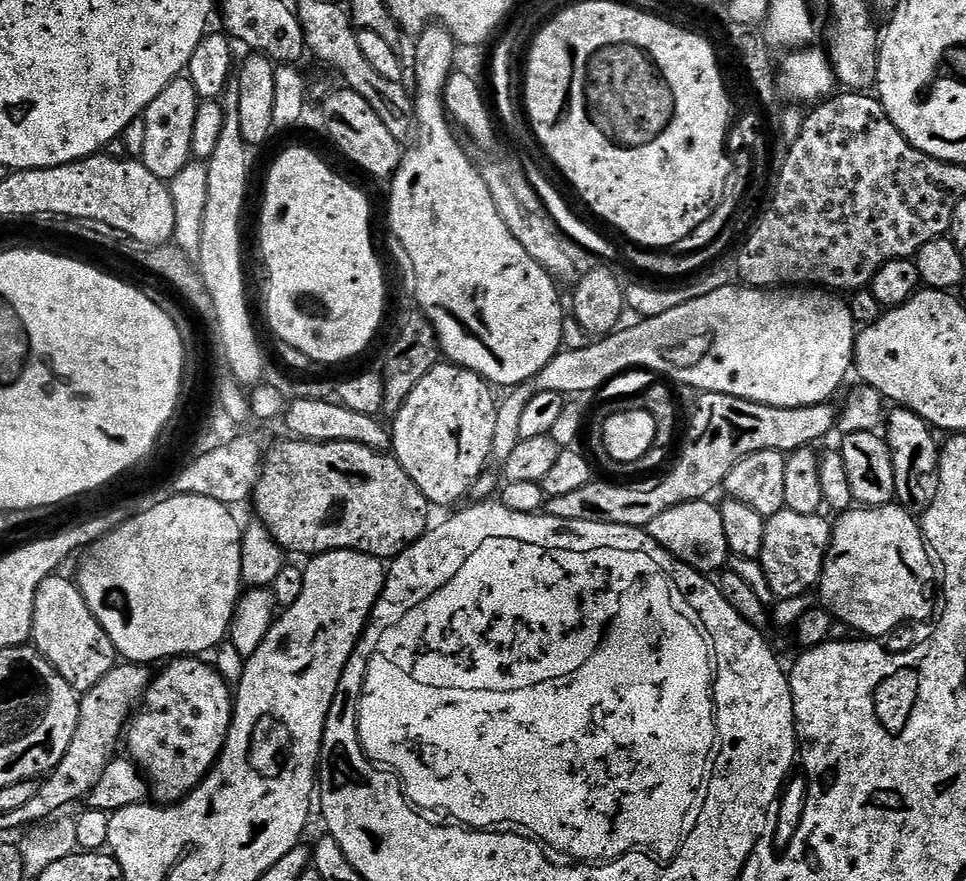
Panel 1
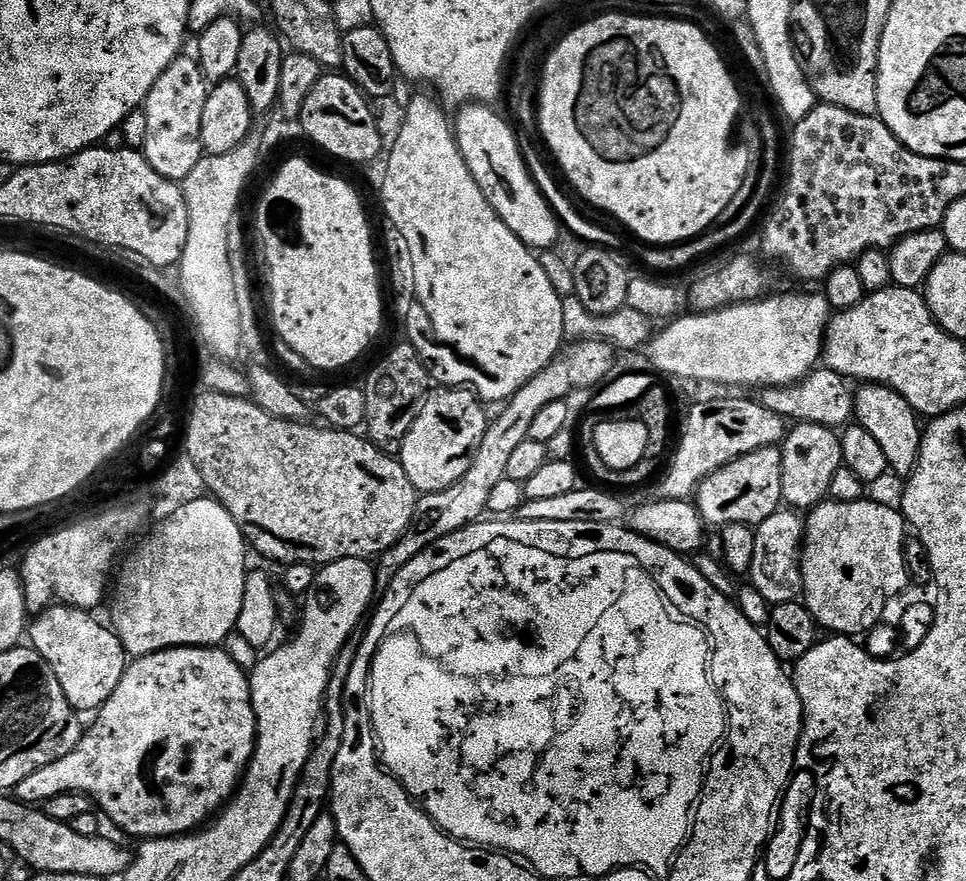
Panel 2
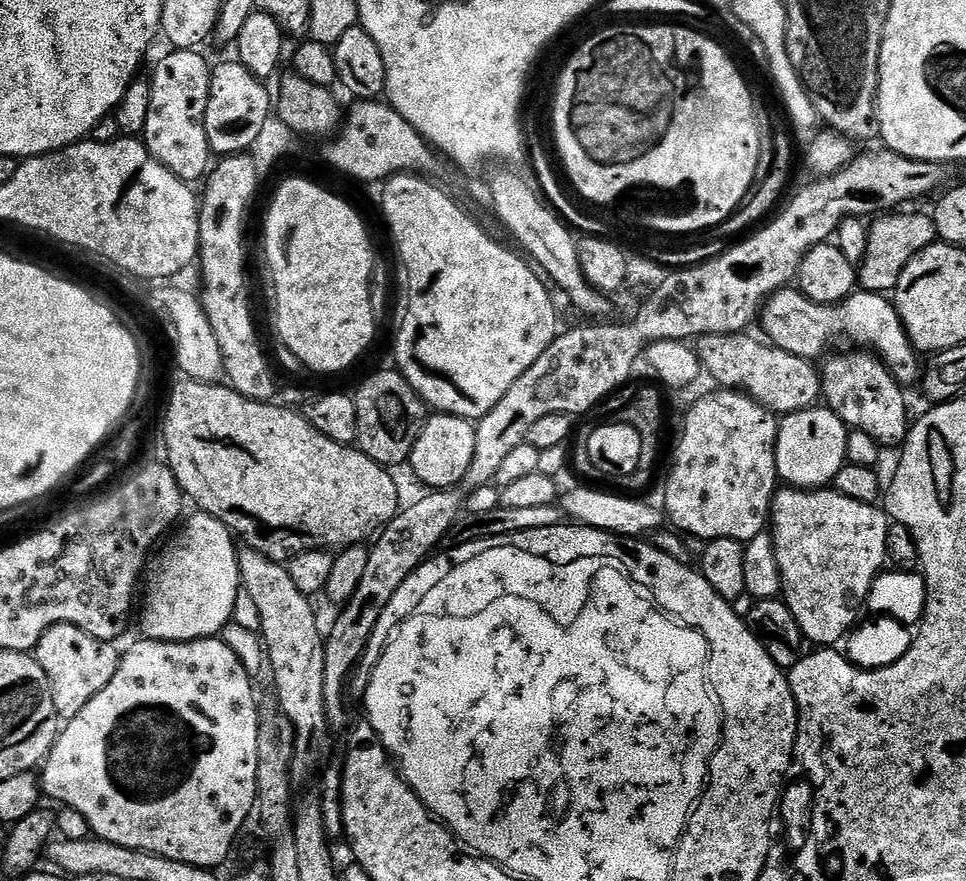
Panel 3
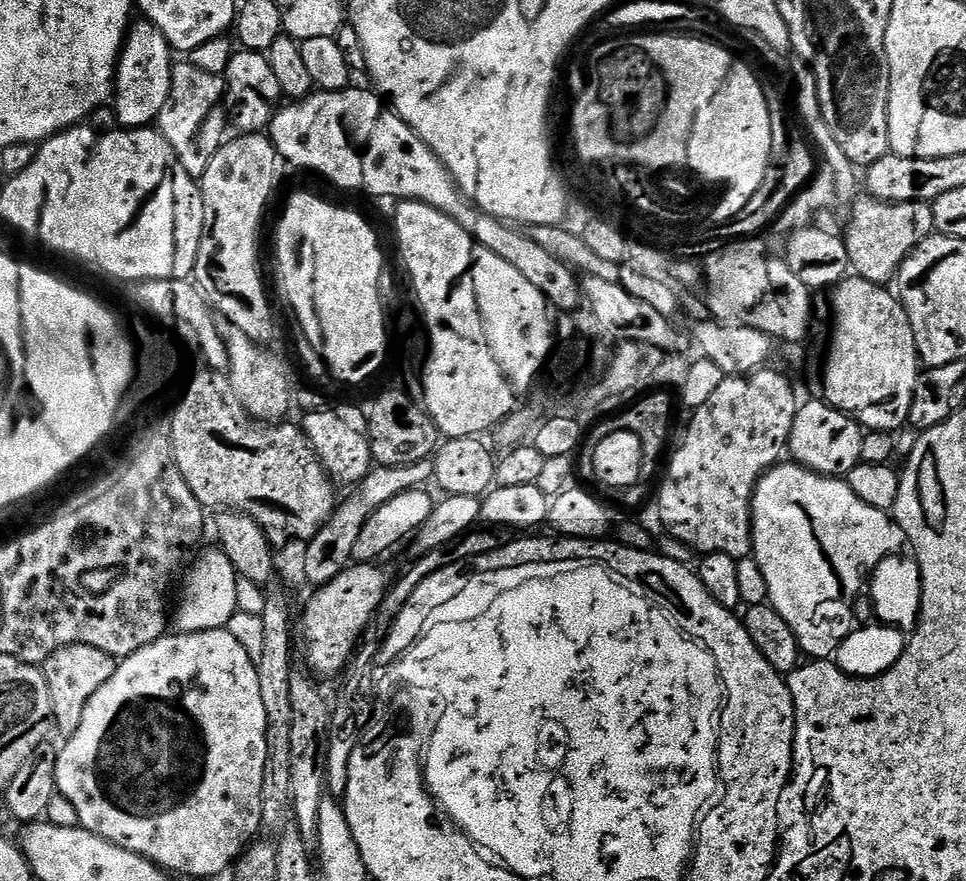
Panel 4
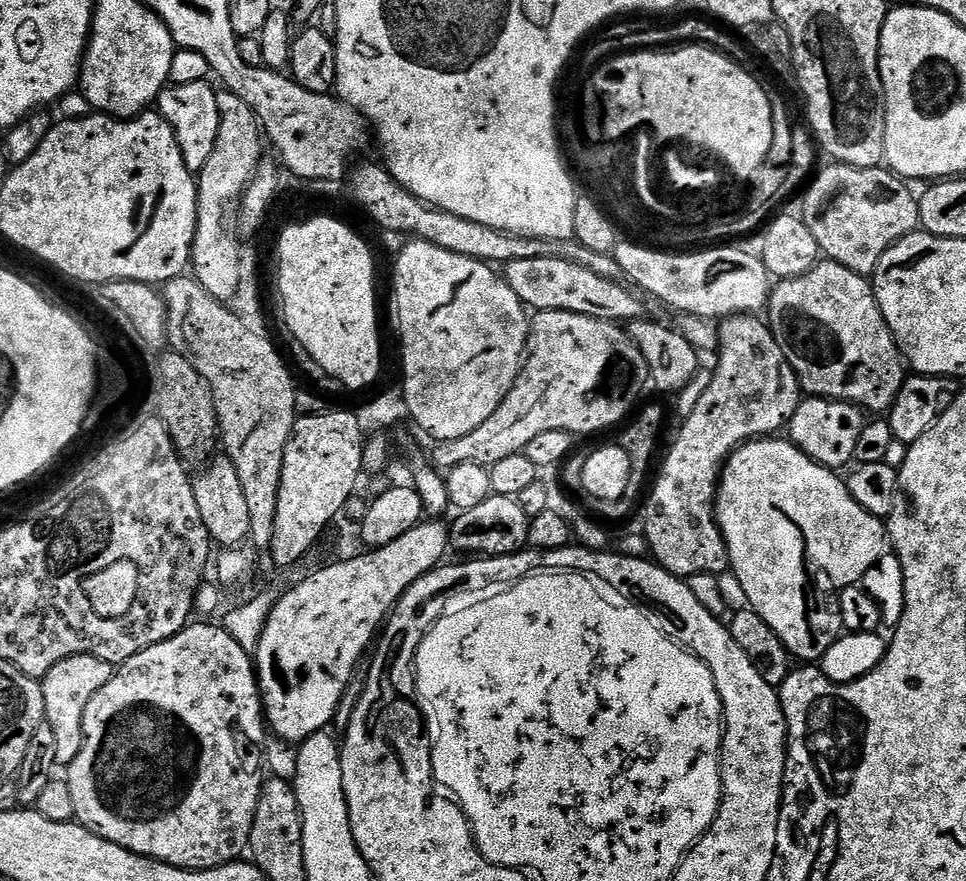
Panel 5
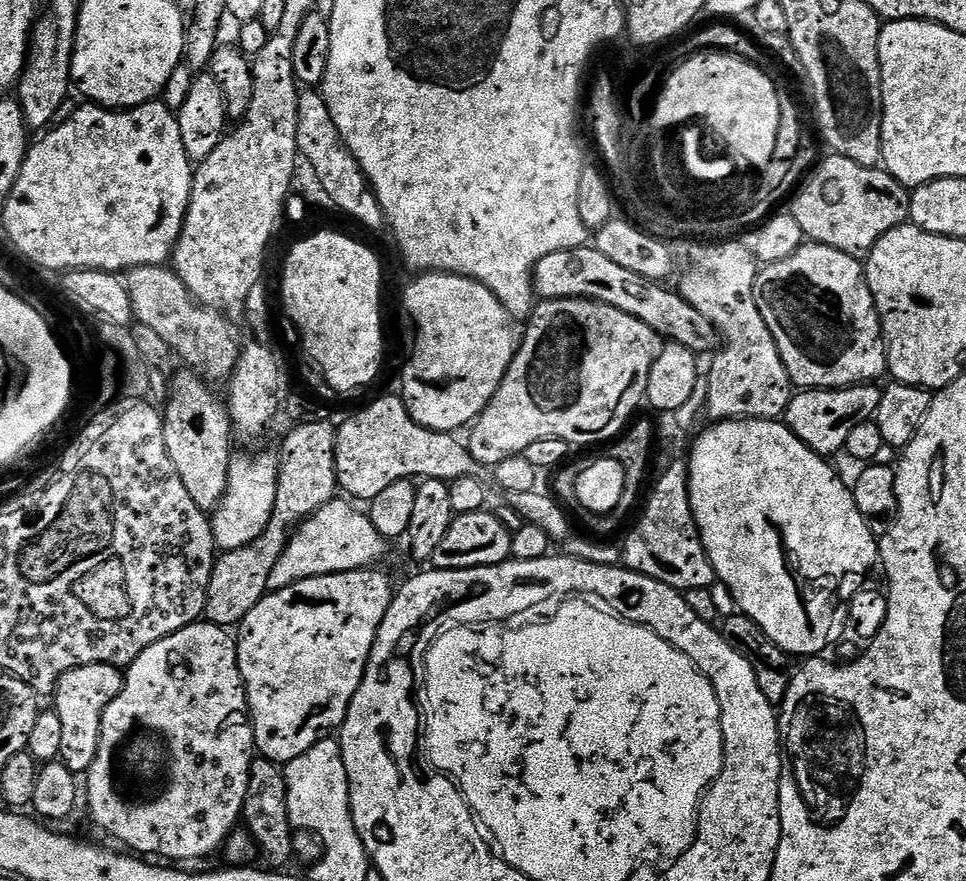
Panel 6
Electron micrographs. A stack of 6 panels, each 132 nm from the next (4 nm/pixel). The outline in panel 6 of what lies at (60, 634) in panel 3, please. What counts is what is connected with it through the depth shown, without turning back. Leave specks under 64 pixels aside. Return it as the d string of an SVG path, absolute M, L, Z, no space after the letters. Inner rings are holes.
M91 664L70 670L56 684L54 710L58 718L62 718L64 731L59 763L65 764L71 772L86 774L94 766L100 750L102 720L107 707L124 689L124 677L125 673L113 664Z

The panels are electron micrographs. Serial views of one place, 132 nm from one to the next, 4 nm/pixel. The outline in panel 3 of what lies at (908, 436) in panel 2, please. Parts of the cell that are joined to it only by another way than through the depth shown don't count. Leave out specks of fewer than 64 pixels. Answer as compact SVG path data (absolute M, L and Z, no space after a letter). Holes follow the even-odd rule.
M848 350L836 355L840 356L822 368L822 396L827 407L837 412L849 429L870 434L884 446L903 445L910 431L908 404L904 401L905 389L892 377L888 365L867 350Z

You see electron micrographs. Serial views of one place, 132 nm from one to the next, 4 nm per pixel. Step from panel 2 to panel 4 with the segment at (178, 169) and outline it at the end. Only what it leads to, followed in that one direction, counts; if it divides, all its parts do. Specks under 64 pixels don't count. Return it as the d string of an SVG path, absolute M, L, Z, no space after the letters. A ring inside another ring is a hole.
M190 62L173 63L170 94L166 98L162 110L158 113L158 130L166 138L166 142L170 142L170 146L174 150L178 162L186 170L186 174L190 174L193 178L199 178L206 174L206 166L210 166L210 158L214 158L214 154L221 144L225 143L226 109L222 103L223 99L224 81L221 77L206 74L206 70L198 70L198 66L194 66Z

